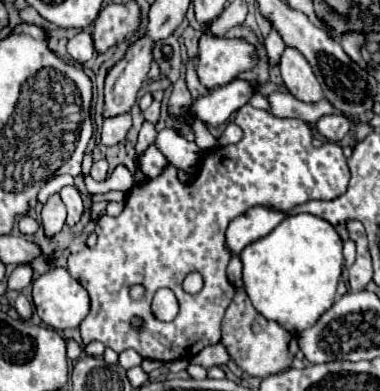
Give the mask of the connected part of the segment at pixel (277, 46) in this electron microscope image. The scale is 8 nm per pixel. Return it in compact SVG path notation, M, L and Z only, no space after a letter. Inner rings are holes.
M269 33L269 37L265 39L265 49L267 49L267 61L269 61L269 67L273 65L279 65L281 61L281 55L285 51L285 43L281 41L281 37L277 37L277 33Z

